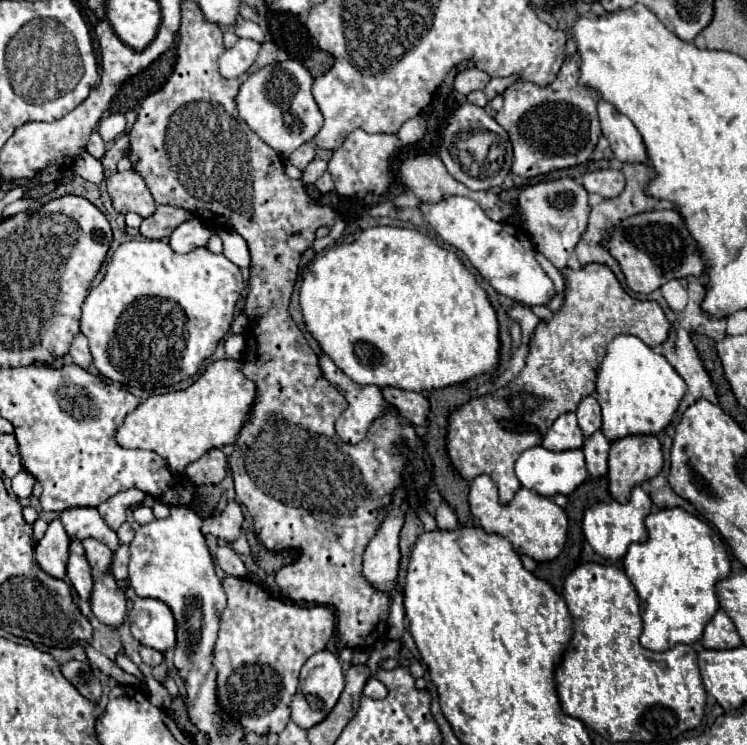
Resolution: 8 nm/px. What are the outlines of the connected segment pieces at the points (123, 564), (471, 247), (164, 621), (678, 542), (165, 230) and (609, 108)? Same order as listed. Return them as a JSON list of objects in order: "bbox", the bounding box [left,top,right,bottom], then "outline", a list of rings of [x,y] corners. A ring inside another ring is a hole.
[{"bbox":[113,545,129,581],"outline":[[[121,545],[115,551],[115,561],[113,561],[113,577],[117,581],[127,579],[127,565],[129,565],[129,547],[127,545]]]},{"bbox":[419,197,553,305],"outline":[[[445,197],[439,203],[419,203],[423,219],[439,233],[439,237],[459,249],[481,277],[501,295],[507,295],[525,305],[547,305],[553,297],[553,283],[535,261],[531,239],[509,223],[491,221],[483,209],[467,197]]]},{"bbox":[125,587,175,653],"outline":[[[132,587],[125,595],[133,601],[133,609],[129,611],[133,637],[141,645],[159,649],[161,653],[175,647],[175,619],[171,609],[159,599],[141,599]]]},{"bbox":[623,509,731,651],"outline":[[[659,509],[649,513],[645,519],[645,527],[649,539],[645,543],[633,543],[623,557],[623,569],[637,589],[641,619],[643,619],[643,633],[641,645],[651,651],[665,651],[677,643],[695,643],[701,639],[703,627],[719,609],[719,601],[715,595],[715,583],[729,575],[731,565],[727,551],[723,547],[721,537],[701,519],[687,513],[685,509]]]},{"bbox":[139,205,195,239],"outline":[[[157,205],[155,213],[147,219],[143,219],[139,231],[147,239],[163,239],[163,237],[169,237],[181,223],[185,223],[189,219],[195,219],[195,215],[185,209]]]},{"bbox":[597,101,647,163],"outline":[[[599,101],[597,111],[603,135],[609,139],[613,155],[621,163],[647,163],[647,149],[635,125],[607,101]]]}]

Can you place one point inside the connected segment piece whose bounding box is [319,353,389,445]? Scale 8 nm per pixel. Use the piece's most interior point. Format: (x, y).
(366, 403)

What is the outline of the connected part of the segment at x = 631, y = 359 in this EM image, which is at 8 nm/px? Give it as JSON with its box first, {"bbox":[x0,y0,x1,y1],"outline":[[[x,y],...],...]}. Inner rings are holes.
{"bbox":[595,335,685,441],"outline":[[[617,335],[605,345],[605,355],[603,361],[599,363],[597,371],[597,389],[595,389],[595,399],[601,405],[603,413],[603,435],[609,441],[627,437],[627,435],[657,435],[661,429],[665,429],[685,395],[685,381],[679,377],[679,373],[669,365],[669,361],[659,355],[655,349],[645,345],[639,337],[635,335]]]}

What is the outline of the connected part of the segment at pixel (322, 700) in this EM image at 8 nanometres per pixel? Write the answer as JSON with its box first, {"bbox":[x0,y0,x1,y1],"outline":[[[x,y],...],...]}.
{"bbox":[291,651,345,729],"outline":[[[329,651],[315,653],[313,657],[307,659],[307,663],[301,669],[299,687],[297,687],[297,693],[291,703],[291,721],[297,723],[301,729],[315,727],[331,713],[331,709],[335,707],[335,703],[339,701],[339,697],[343,693],[343,687],[345,687],[345,677],[343,677],[343,669],[341,669],[337,657]]]}

